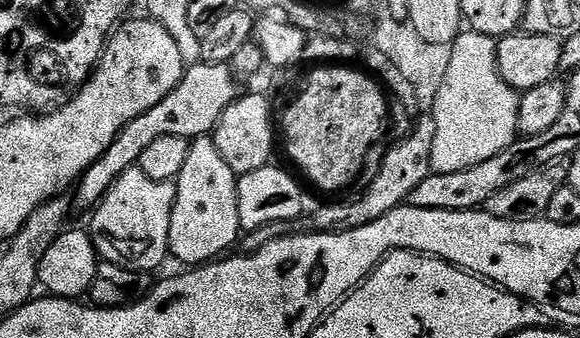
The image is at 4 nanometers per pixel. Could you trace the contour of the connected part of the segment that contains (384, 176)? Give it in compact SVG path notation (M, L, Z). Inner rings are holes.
M420 118L419 128L408 139L403 139L387 155L383 168L375 175L371 188L360 197L356 203L331 203L323 207L315 215L316 232L324 235L340 235L353 229L361 229L389 213L393 209L404 206L410 200L411 194L425 177L432 174L431 154L433 153L433 137L437 133L434 118Z

